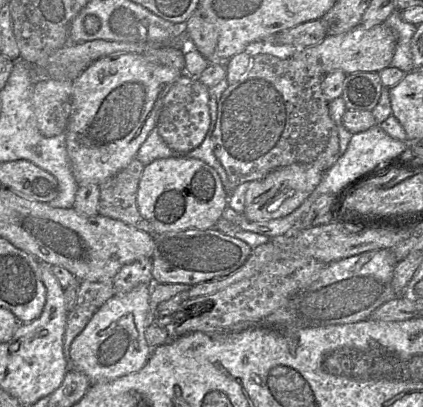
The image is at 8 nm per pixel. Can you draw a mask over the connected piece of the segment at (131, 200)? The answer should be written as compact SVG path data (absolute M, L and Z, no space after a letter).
M134 158L124 169L99 184L98 214L120 220L138 230L153 235L151 223L141 216L137 207L137 192L143 169L144 165L137 158Z

